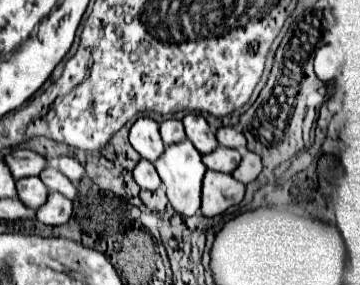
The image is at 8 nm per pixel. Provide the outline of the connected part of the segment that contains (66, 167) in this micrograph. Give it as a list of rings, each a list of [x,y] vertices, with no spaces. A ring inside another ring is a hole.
[[[59,157],[59,169],[73,181],[79,183],[85,177],[85,167],[75,157]]]

